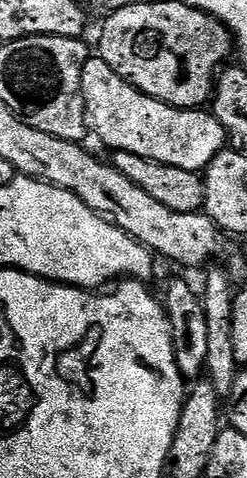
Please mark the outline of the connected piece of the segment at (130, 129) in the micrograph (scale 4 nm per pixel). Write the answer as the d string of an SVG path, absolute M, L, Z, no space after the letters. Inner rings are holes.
M90 57L86 60L82 70L82 96L86 102L89 130L93 134L95 131L99 141L104 146L110 147L111 152L136 153L136 157L172 165L176 169L188 169L202 173L220 152L227 150L228 140L224 125L209 110L173 107L156 101L140 89L133 87L127 79L120 78L100 57Z

